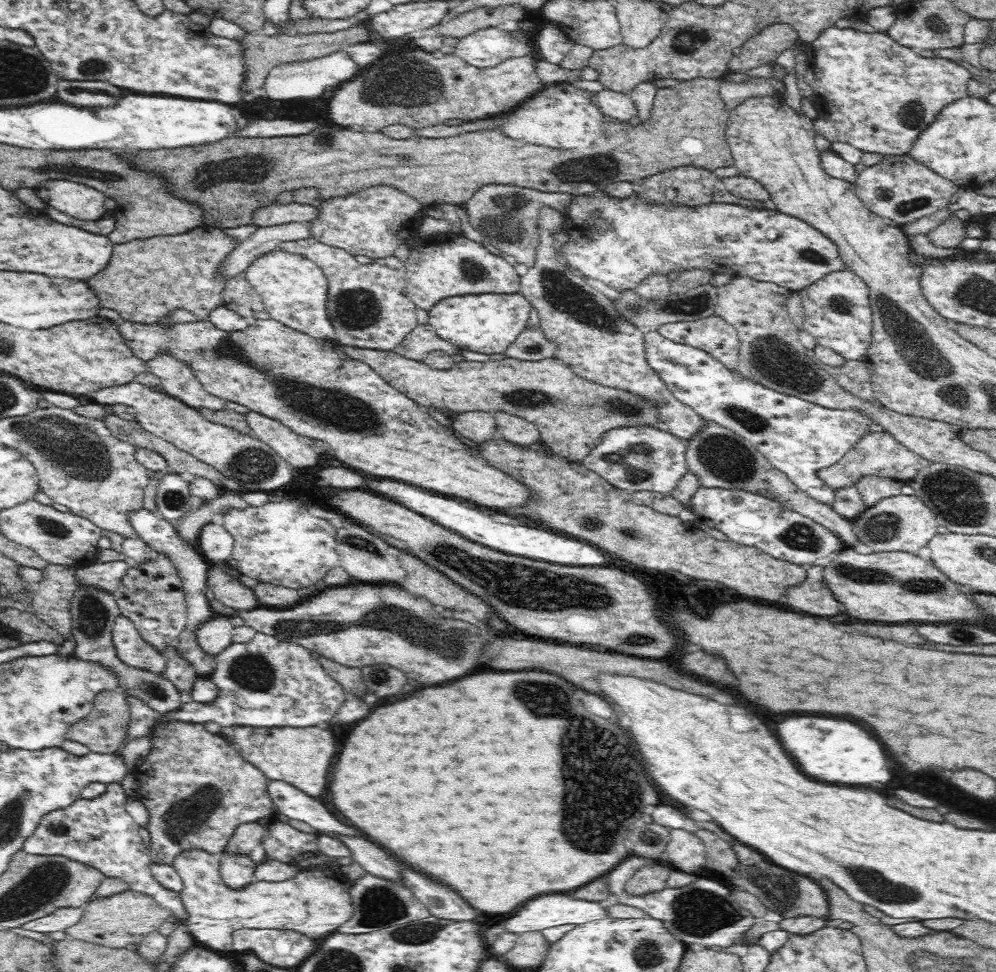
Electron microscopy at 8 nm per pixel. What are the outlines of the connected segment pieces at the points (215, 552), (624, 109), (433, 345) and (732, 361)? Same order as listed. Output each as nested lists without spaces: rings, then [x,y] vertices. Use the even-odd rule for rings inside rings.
[[[216,523],[206,524],[200,530],[197,550],[211,561],[229,563],[232,554],[233,538],[225,532],[224,526]]]
[[[605,90],[597,93],[590,92],[590,97],[598,105],[600,112],[608,116],[610,120],[628,121],[638,114],[634,101],[630,99],[627,93]]]
[[[418,324],[412,332],[406,334],[406,338],[394,348],[394,352],[415,361],[422,361],[425,354],[434,351],[444,351],[449,355],[459,354],[461,347],[450,344],[438,336],[438,333],[427,324]]]
[[[719,316],[663,324],[656,330],[664,335],[664,338],[699,347],[711,354],[712,358],[719,359],[724,366],[737,370],[739,336],[736,329]]]

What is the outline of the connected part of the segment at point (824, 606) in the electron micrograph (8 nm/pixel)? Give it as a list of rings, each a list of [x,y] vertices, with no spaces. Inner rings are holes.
[[[807,566],[806,581],[796,585],[798,590],[788,590],[786,600],[792,608],[814,614],[814,616],[834,616],[844,612],[842,604],[832,598],[826,588],[822,566]]]

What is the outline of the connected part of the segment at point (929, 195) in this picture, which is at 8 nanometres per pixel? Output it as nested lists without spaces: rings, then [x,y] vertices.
[[[908,154],[885,156],[876,165],[862,170],[853,184],[858,199],[871,212],[894,220],[899,227],[950,207],[958,192],[958,186],[951,180],[916,162]]]

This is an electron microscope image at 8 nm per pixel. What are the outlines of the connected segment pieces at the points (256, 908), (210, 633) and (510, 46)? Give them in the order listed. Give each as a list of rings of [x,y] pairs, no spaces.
[[[188,850],[174,860],[174,868],[181,876],[183,890],[180,897],[187,917],[182,922],[195,938],[197,945],[209,950],[232,950],[231,934],[236,929],[294,930],[310,938],[320,940],[338,930],[353,915],[352,898],[344,883],[332,878],[327,866],[301,869],[290,879],[280,882],[254,880],[242,890],[226,886],[220,874],[220,854]]]
[[[215,615],[212,619],[201,624],[196,632],[196,645],[202,653],[216,656],[226,647],[231,646],[232,630],[234,626],[230,624],[229,617]]]
[[[497,27],[480,29],[460,38],[453,54],[480,68],[494,67],[508,58],[537,57],[534,39],[530,42],[515,40],[511,32]]]

